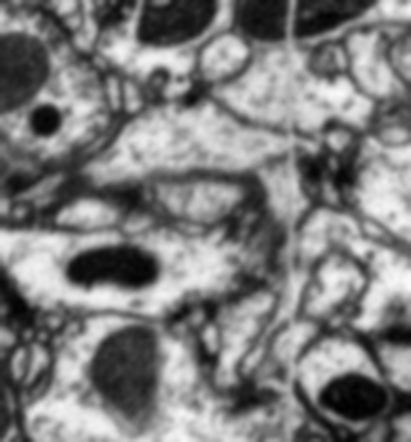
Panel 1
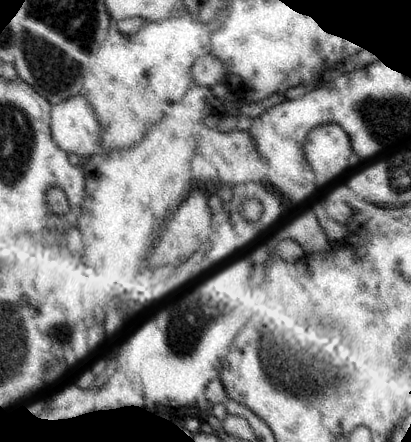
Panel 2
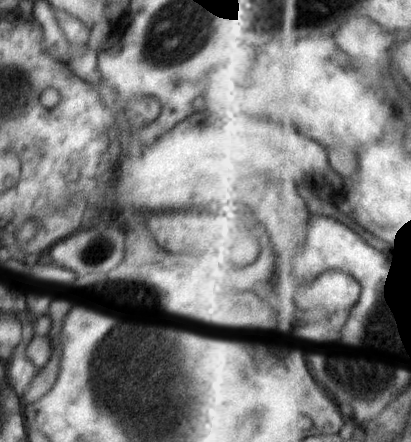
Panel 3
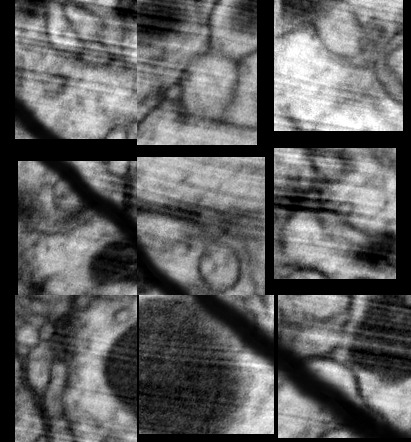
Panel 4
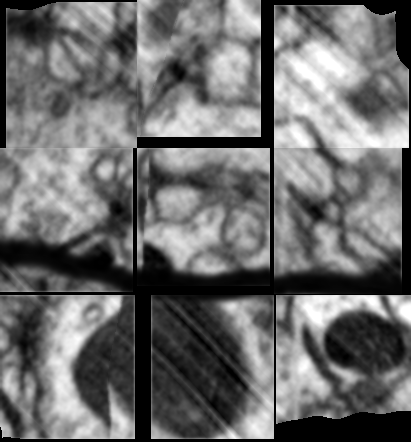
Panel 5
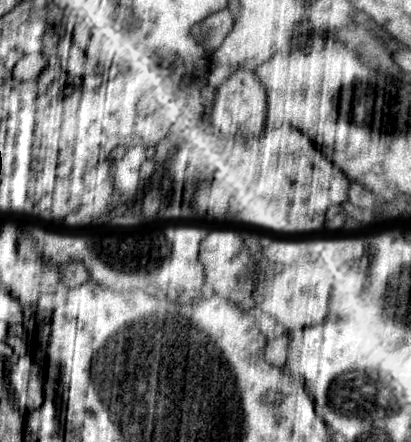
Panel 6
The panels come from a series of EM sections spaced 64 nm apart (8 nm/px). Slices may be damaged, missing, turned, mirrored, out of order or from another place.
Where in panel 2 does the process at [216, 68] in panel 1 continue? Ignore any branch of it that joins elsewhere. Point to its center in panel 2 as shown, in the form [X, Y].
[74, 124]

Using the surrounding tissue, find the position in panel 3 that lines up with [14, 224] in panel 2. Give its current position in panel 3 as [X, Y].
[112, 81]

